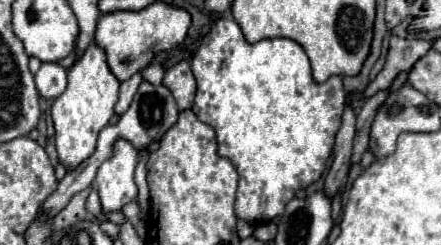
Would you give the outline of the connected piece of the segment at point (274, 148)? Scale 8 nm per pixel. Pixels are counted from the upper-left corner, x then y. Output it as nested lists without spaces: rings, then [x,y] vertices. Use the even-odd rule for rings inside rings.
[[[229,17],[217,19],[211,31],[201,39],[201,45],[191,61],[191,69],[197,79],[193,111],[203,123],[215,129],[219,155],[227,157],[239,173],[235,201],[237,217],[259,225],[265,223],[263,219],[283,215],[295,193],[315,183],[327,167],[345,105],[341,77],[333,75],[325,83],[315,83],[309,71],[309,59],[299,43],[285,37],[247,43],[241,27]]]

